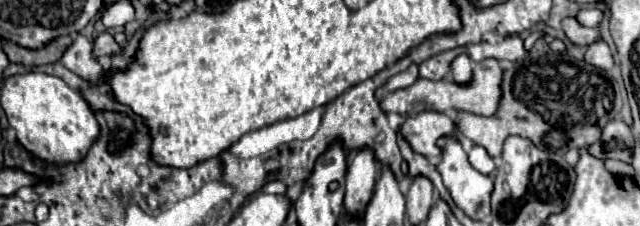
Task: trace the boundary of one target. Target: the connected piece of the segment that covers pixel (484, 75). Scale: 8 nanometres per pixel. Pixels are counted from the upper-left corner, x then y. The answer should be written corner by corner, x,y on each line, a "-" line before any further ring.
483,60
473,64
473,80
469,84
457,84
453,80
427,80
427,78
417,78
415,84
403,90
389,92
381,100
381,110
385,114
397,112
401,116
405,114
415,114
421,110
437,110
437,112
449,112
449,110
465,110
471,114
479,116
491,116
497,110
497,104
501,100
501,68
497,60

